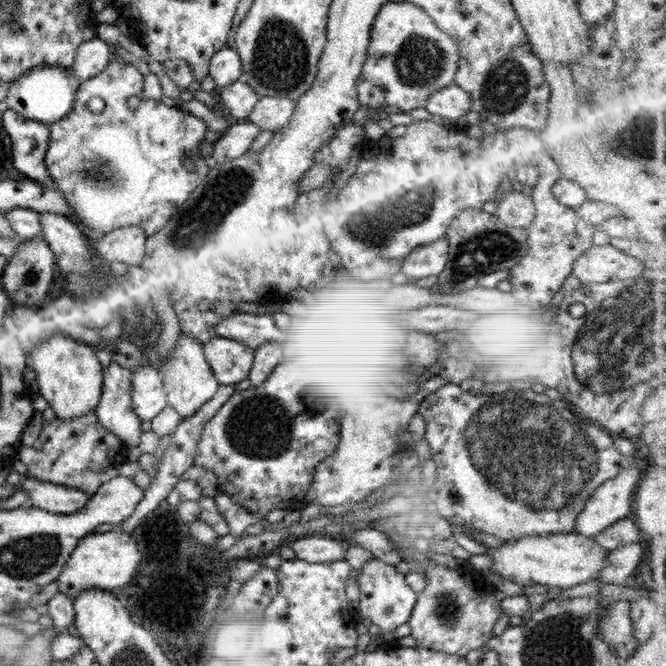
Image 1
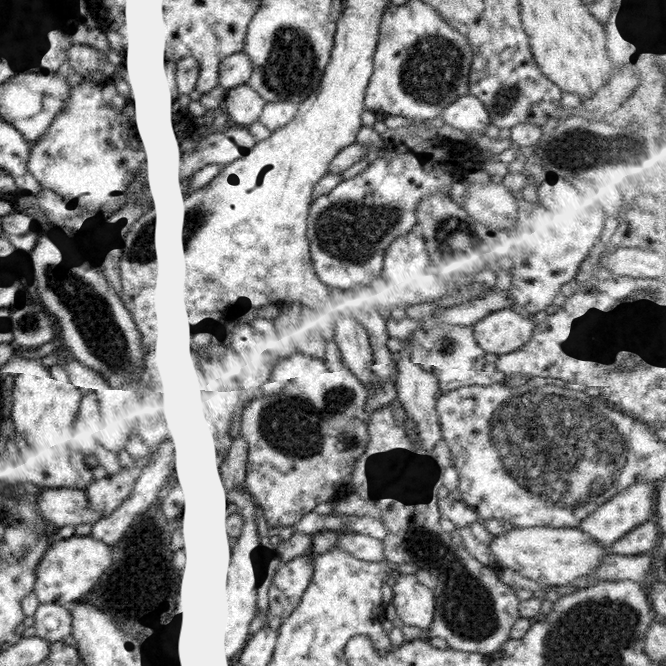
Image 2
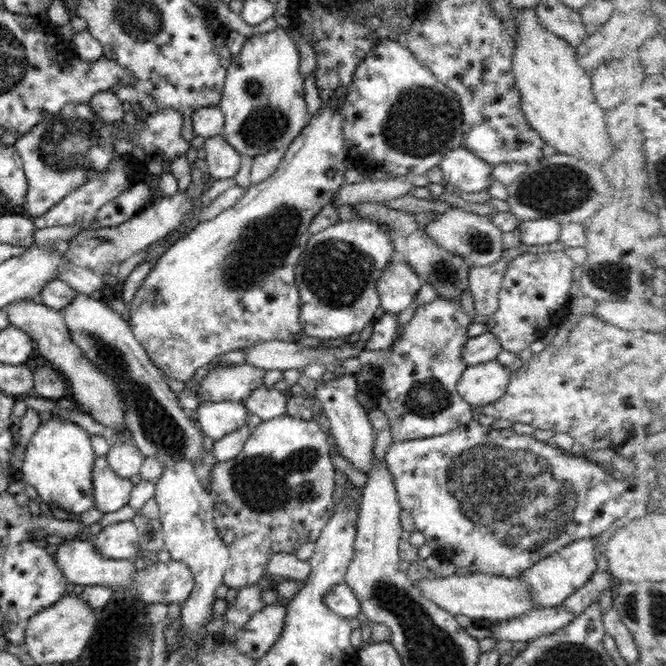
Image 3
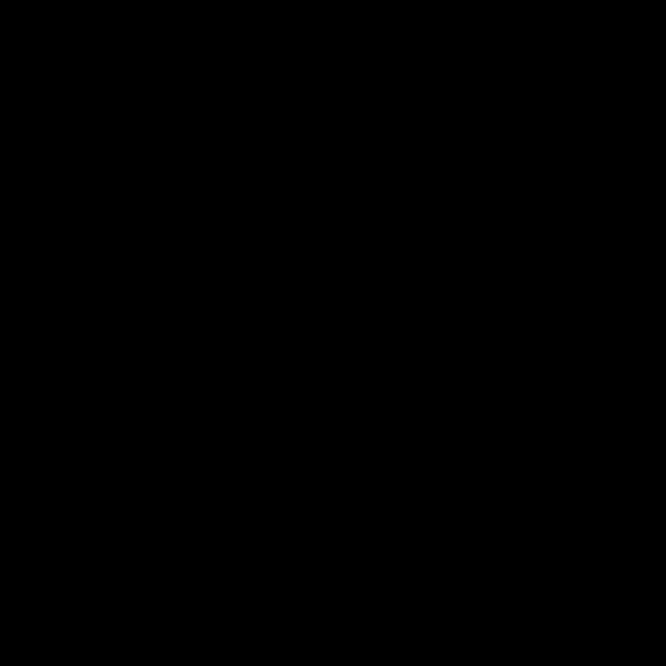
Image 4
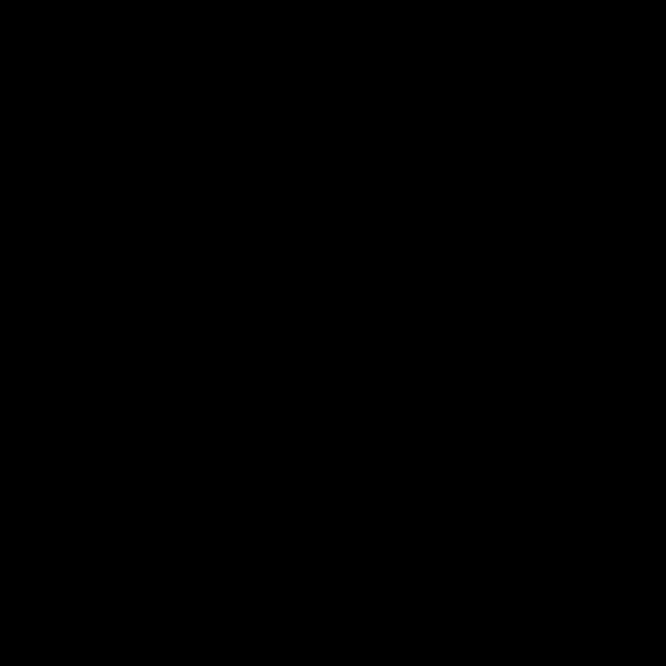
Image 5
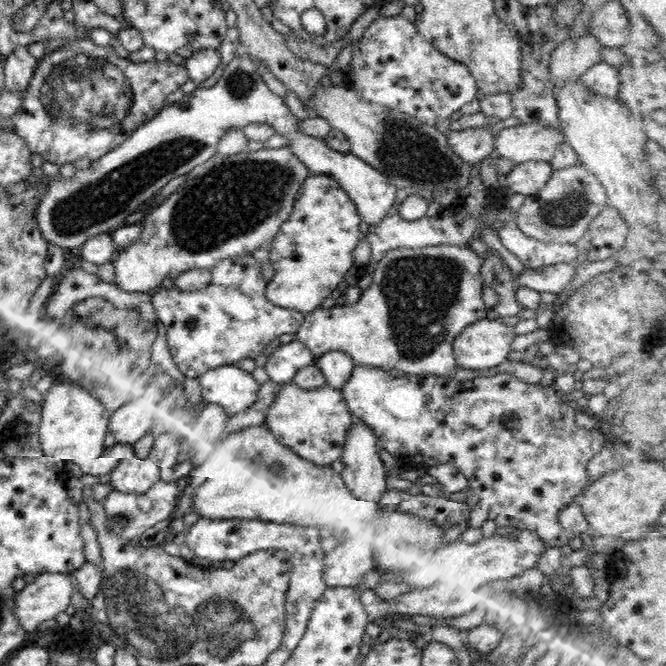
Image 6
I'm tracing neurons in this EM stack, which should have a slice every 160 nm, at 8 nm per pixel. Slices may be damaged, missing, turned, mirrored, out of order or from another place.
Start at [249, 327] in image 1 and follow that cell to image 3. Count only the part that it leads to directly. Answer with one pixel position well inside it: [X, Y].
[267, 403]

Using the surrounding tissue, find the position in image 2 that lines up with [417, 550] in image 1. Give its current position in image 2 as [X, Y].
[439, 549]

